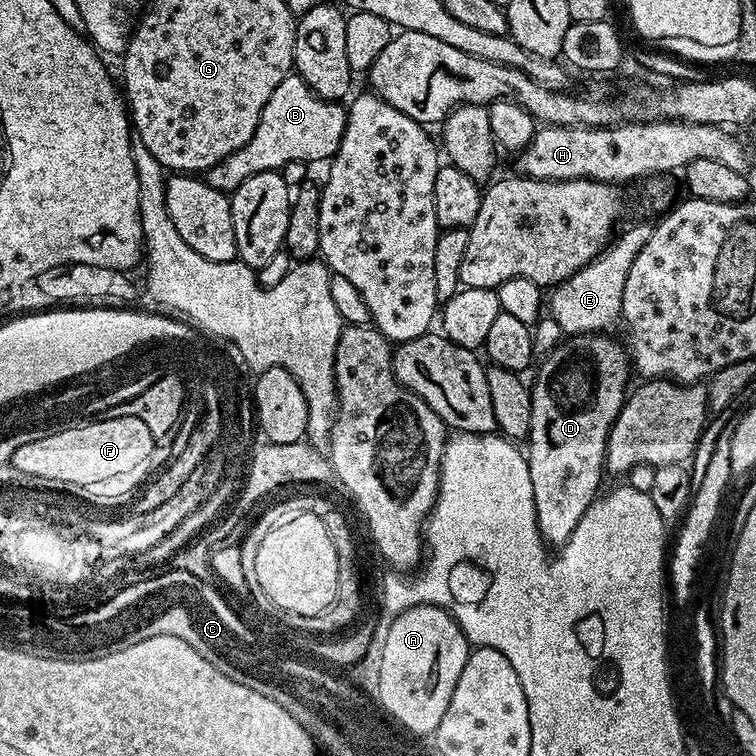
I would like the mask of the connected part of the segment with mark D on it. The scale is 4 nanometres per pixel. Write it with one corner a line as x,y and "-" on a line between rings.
612,334
569,335
543,357
535,369
536,381
531,381
532,428
526,437
526,455
530,470
530,486
534,486
536,524
545,545
563,546
574,534
582,514
601,491
600,479
606,476
604,459
608,445
608,431
614,426
629,391
630,355
627,347

